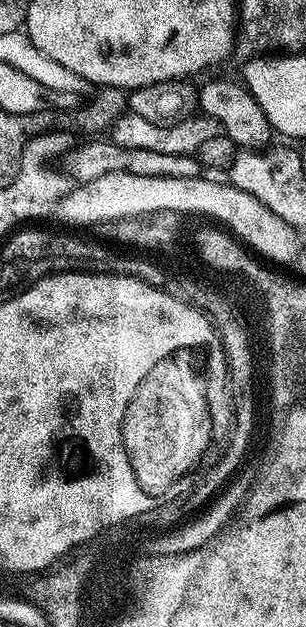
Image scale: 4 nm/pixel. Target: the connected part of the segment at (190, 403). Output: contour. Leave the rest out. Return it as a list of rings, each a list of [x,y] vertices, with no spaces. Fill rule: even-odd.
[[[170,358],[153,366],[151,372],[147,374],[132,396],[135,402],[133,402],[133,406],[129,410],[129,418],[127,418],[127,446],[129,446],[129,452],[131,452],[139,478],[145,484],[149,484],[149,486],[145,486],[149,492],[161,492],[165,488],[165,484],[169,484],[183,470],[188,469],[189,464],[199,454],[199,450],[205,442],[205,428],[201,428],[203,394],[201,388],[193,386],[191,376],[177,368],[177,360]]]

